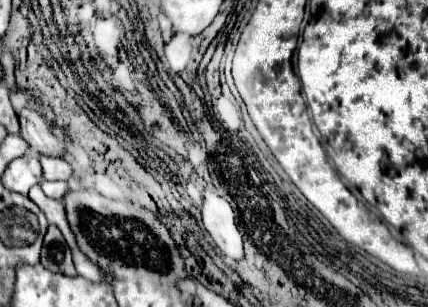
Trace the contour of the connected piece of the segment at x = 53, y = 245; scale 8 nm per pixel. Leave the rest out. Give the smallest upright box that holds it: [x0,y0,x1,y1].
[41,226,75,276]

